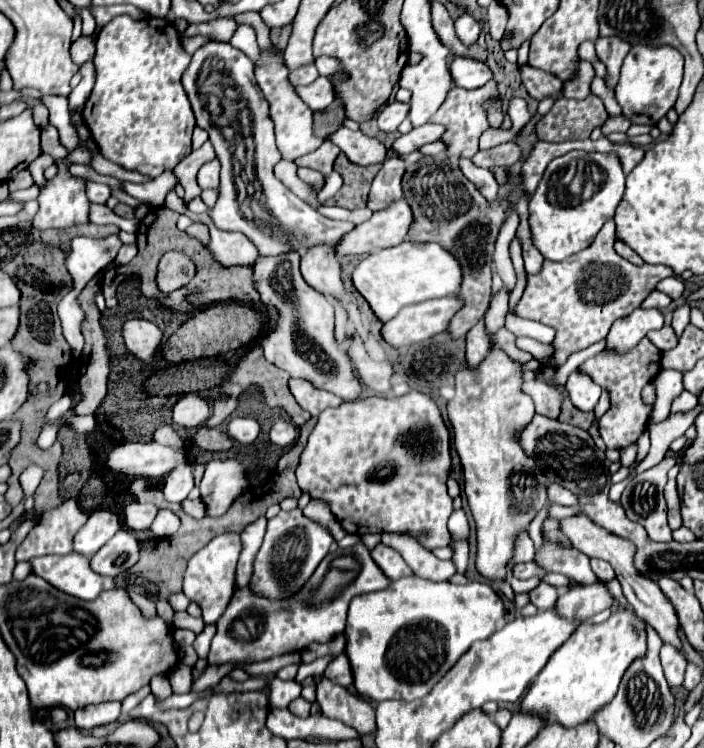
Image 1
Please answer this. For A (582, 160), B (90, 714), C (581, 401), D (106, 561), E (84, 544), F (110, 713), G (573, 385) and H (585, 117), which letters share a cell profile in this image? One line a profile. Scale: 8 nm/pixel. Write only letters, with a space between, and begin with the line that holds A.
A
B F
C G
D
E
H

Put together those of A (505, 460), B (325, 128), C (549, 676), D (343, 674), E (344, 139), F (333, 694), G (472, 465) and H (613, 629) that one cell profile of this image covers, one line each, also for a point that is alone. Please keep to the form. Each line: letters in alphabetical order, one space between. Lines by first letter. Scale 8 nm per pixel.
A G
B
C H
D
E
F

